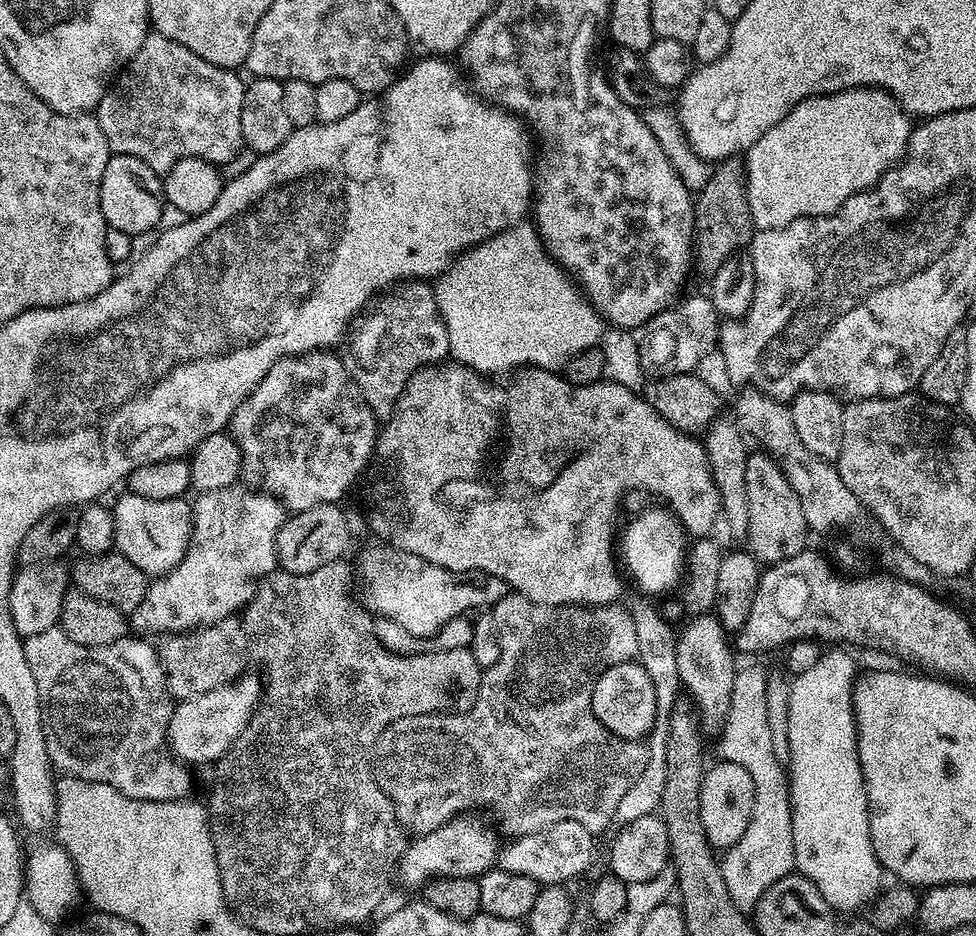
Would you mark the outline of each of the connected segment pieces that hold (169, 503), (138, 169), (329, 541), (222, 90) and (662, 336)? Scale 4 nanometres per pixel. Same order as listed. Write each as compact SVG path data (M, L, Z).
M124 494L117 504L114 504L114 526L116 527L116 548L120 555L125 556L138 570L142 570L149 578L165 576L186 554L192 537L192 504L189 501L175 500L165 495L158 501L151 501L131 494Z
M109 155L106 162L106 174L102 174L102 190L100 191L102 202L102 214L109 228L122 230L134 238L140 238L143 232L148 232L166 213L166 201L164 199L164 182L161 173L150 170L142 158L133 156Z
M339 503L319 504L305 512L293 512L276 535L276 562L296 576L308 576L332 564L348 548L348 520Z
M152 30L142 42L142 46L138 46L138 54L134 54L134 58L123 65L122 71L115 77L114 83L100 99L94 115L98 126L102 126L102 134L106 134L107 143L110 143L111 140L228 140L228 124L242 124L242 98L246 84L236 76L239 75L235 71L214 66L210 62L198 58L198 54L186 50L186 46L166 38L161 32Z
M707 295L681 299L675 306L660 312L644 324L639 333L641 370L645 377L673 376L683 372L695 373L700 359L717 347L720 339L721 317L716 315L711 299Z

